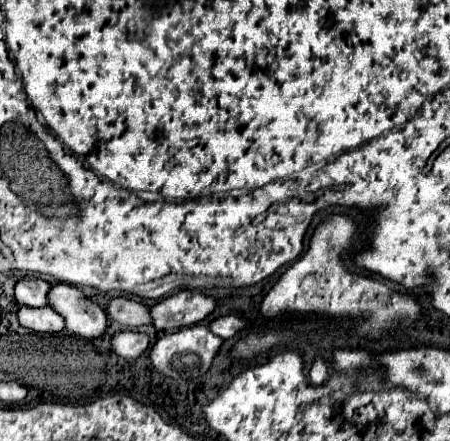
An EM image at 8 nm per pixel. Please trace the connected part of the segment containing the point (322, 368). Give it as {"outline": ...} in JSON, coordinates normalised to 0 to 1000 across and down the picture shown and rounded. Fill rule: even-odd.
{"outline":[[[702,810],[702,819],[693,823],[689,841],[684,841],[684,859],[689,868],[720,868],[733,859],[733,823],[720,810]]]}

